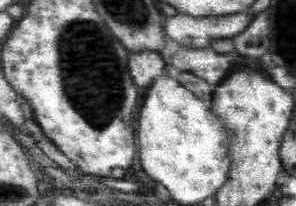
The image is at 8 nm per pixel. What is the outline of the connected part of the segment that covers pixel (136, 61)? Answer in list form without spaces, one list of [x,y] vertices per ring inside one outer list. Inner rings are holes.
[[[140,51],[140,53],[128,53],[128,69],[134,84],[138,87],[146,87],[165,70],[164,60],[156,51]]]

